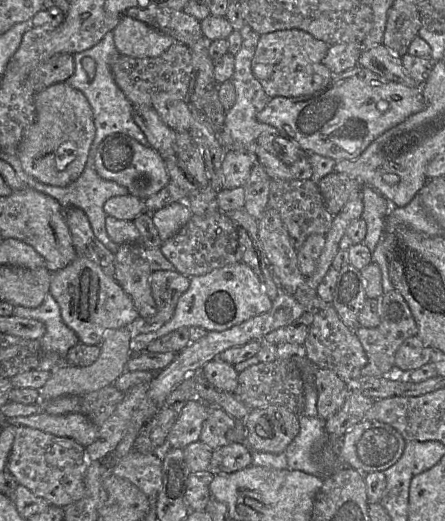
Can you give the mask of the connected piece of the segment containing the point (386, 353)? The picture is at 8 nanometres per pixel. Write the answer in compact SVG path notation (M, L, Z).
M396 290L385 292L377 299L377 312L380 323L376 327L355 328L356 334L367 355L367 364L362 368L360 378L384 375L395 365L395 354L399 346L409 337L418 334L418 327L410 307L404 297Z

